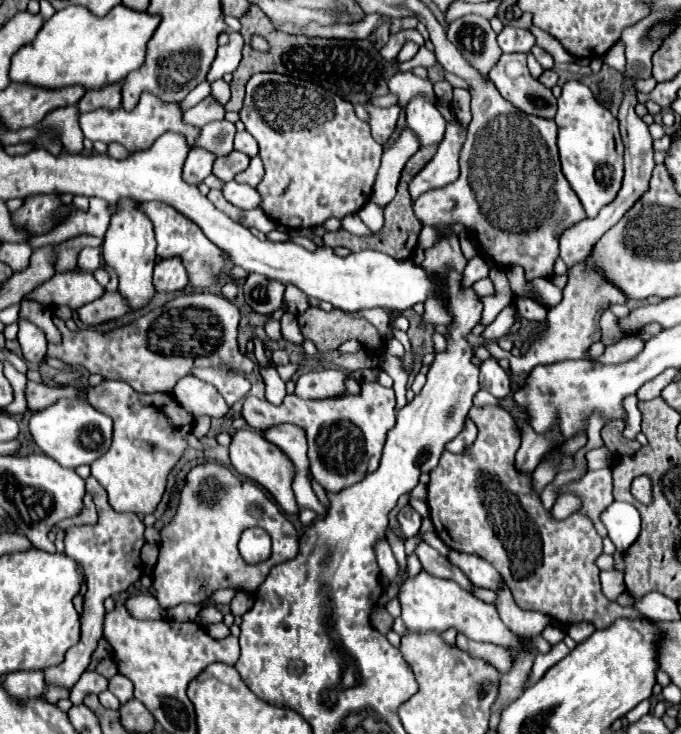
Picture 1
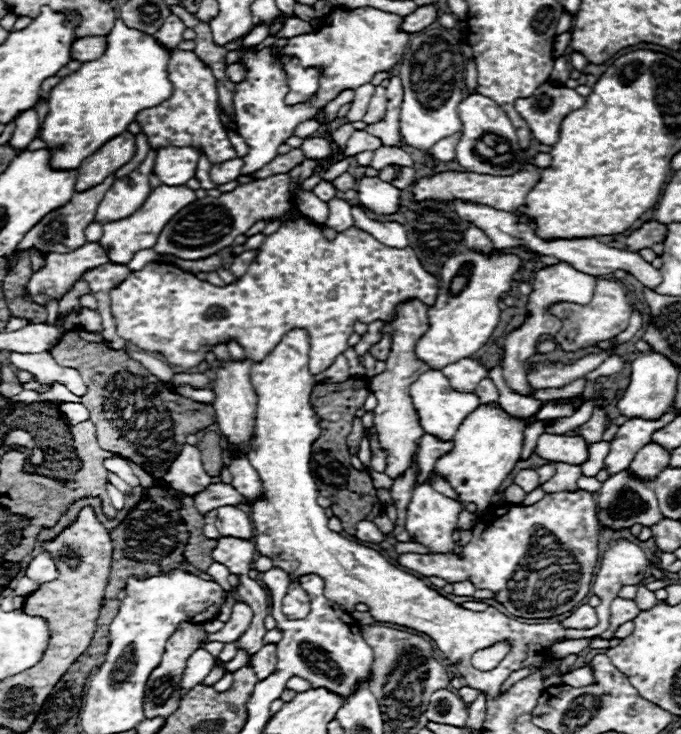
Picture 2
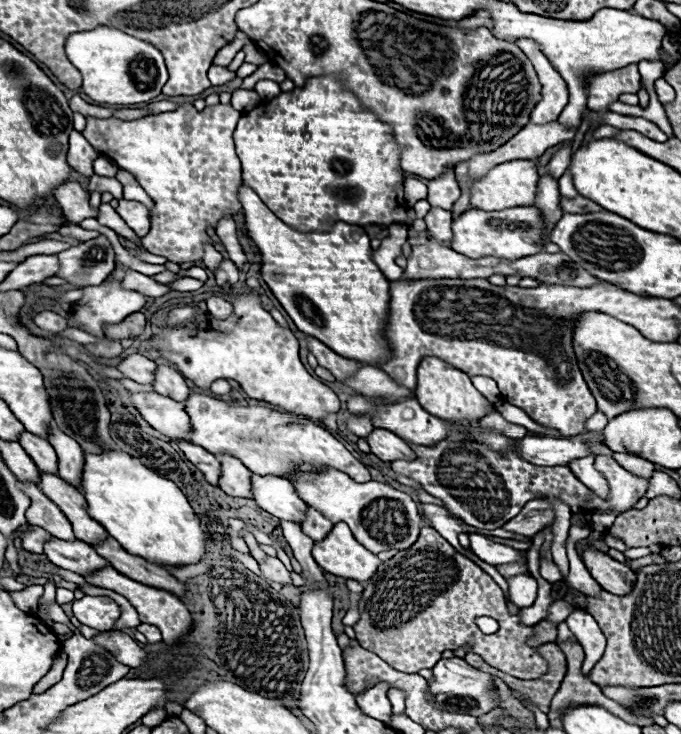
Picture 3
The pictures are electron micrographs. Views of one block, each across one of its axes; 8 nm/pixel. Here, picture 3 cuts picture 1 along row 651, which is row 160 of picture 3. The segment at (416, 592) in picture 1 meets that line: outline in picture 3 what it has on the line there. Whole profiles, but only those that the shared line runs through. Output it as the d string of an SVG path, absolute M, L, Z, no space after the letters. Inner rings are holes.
M510 160L510 162L498 164L486 176L472 182L470 202L474 208L480 208L480 210L506 210L514 206L530 206L534 202L538 178L540 176L534 170L532 160Z

